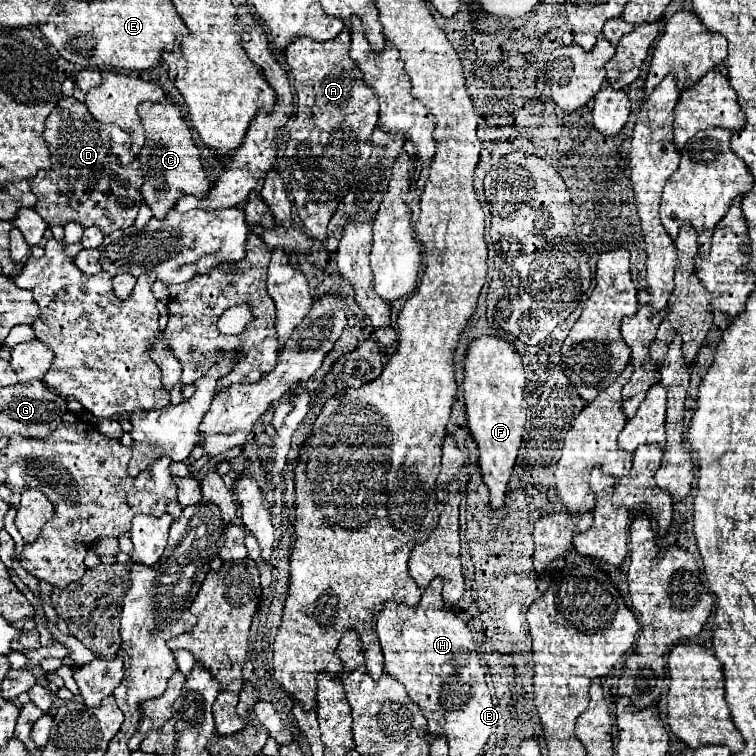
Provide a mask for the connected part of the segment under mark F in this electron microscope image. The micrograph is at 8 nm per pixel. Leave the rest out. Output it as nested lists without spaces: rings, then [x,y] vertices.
[[[480,337],[470,343],[466,361],[466,379],[464,379],[464,399],[468,413],[468,429],[480,451],[480,469],[482,481],[490,491],[490,507],[496,511],[504,505],[506,485],[510,481],[518,449],[526,431],[526,371],[522,357],[516,353],[514,345],[496,339]]]

